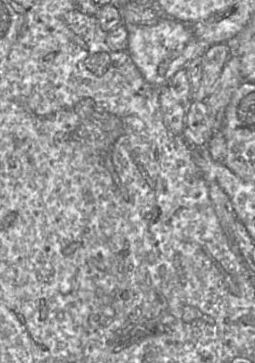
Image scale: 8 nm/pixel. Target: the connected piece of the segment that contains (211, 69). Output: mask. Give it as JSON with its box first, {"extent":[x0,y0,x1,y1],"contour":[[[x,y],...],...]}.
{"extent":[191,42,229,101],"contour":[[[226,42],[212,45],[202,56],[203,73],[199,89],[191,93],[192,101],[203,101],[214,90],[222,69],[229,58],[229,46]]]}

